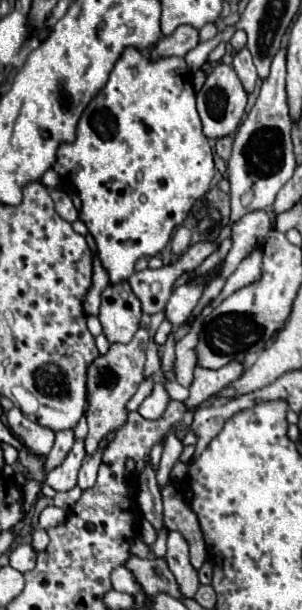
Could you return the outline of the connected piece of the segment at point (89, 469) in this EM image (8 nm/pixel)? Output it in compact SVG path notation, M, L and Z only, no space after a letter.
M112 432L112 434L100 444L98 452L92 454L92 456L88 456L88 458L84 460L84 466L82 466L80 474L78 474L78 486L80 486L82 490L88 490L88 488L94 486L94 482L96 482L96 474L98 474L98 466L100 466L100 460L102 460L102 450L106 448L106 444L108 444L114 436L116 436L116 434Z

